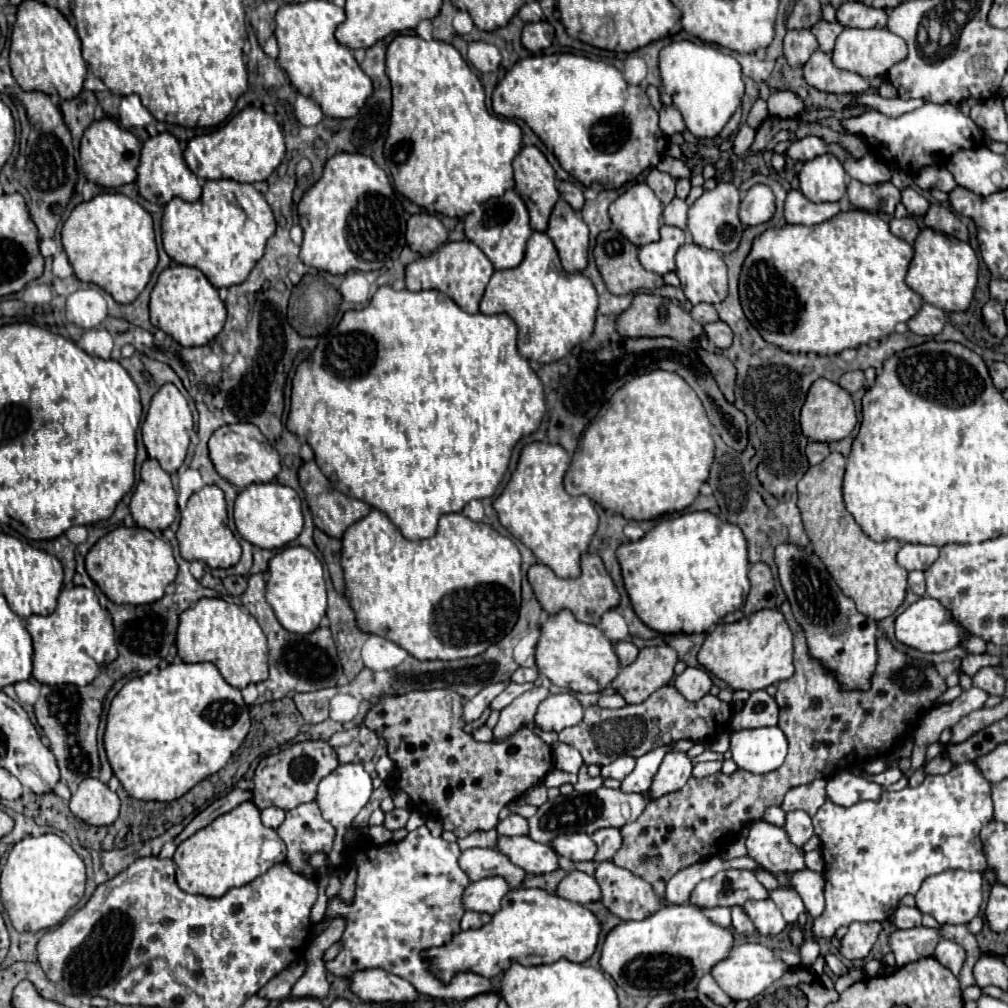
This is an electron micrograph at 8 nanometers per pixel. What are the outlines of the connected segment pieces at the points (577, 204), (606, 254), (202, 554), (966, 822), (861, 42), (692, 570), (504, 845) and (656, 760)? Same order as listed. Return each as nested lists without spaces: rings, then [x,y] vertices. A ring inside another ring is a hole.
[[[558,182],[558,190],[560,190],[562,200],[566,200],[574,210],[582,210],[584,196],[582,196],[582,190],[576,184],[572,184],[572,182]]]
[[[616,228],[600,232],[596,246],[594,246],[594,258],[596,258],[596,266],[598,266],[598,270],[604,278],[606,288],[616,296],[632,294],[632,292],[638,292],[638,290],[654,290],[654,288],[664,286],[662,276],[642,268],[642,264],[638,260],[638,248],[634,244],[630,244]]]
[[[204,486],[200,492],[192,494],[188,500],[188,506],[180,516],[180,528],[176,532],[182,558],[188,562],[202,560],[210,568],[234,566],[240,560],[242,548],[226,522],[228,522],[226,500],[224,500],[224,492],[218,486]]]
[[[968,760],[968,762],[962,762],[962,764],[956,764],[948,774],[940,776],[940,774],[928,774],[926,780],[916,786],[916,788],[910,788],[906,786],[904,790],[898,790],[898,792],[882,792],[880,800],[878,802],[872,802],[872,800],[864,800],[860,804],[854,804],[852,808],[840,808],[836,804],[832,804],[830,800],[826,800],[826,804],[820,808],[820,812],[816,812],[816,816],[812,818],[814,822],[814,832],[820,836],[822,840],[822,858],[826,862],[826,868],[824,868],[824,880],[826,880],[826,886],[824,886],[824,896],[826,896],[826,908],[822,912],[820,918],[814,920],[814,926],[812,926],[812,932],[810,936],[812,938],[830,938],[834,936],[834,932],[840,928],[840,926],[850,926],[852,922],[886,922],[892,918],[892,912],[898,908],[902,896],[906,894],[916,894],[920,884],[928,878],[928,876],[934,876],[934,874],[940,874],[944,870],[952,870],[952,868],[962,868],[962,870],[986,870],[986,856],[982,852],[982,842],[980,842],[980,828],[992,820],[992,800],[990,800],[990,782],[982,776],[982,770],[978,768],[978,764],[974,760]]]
[[[844,28],[836,40],[832,60],[842,70],[856,72],[864,78],[876,78],[876,76],[884,76],[894,64],[904,60],[906,54],[908,54],[908,48],[906,48],[904,40],[896,34],[892,34],[888,28],[882,28],[882,30],[876,30],[876,28],[872,28],[872,30]]]
[[[686,512],[661,518],[638,542],[628,542],[616,552],[622,566],[624,586],[636,608],[636,616],[662,634],[702,634],[718,624],[728,612],[740,610],[748,592],[748,542],[744,532],[730,522],[722,522],[712,512]]]
[[[498,836],[496,850],[528,874],[546,874],[558,868],[558,854],[548,844],[534,842],[528,836]]]
[[[666,744],[666,746],[660,746],[660,748],[654,748],[652,752],[640,756],[636,760],[636,768],[632,770],[632,774],[628,774],[624,780],[622,780],[622,786],[620,790],[622,792],[638,792],[638,794],[644,794],[650,790],[652,786],[652,780],[664,760],[664,756],[672,750],[672,744]]]

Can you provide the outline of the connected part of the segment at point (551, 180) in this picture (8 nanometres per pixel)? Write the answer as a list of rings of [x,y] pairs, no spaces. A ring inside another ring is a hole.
[[[524,146],[514,160],[516,192],[530,212],[530,228],[546,232],[554,204],[558,202],[556,174],[536,146]]]

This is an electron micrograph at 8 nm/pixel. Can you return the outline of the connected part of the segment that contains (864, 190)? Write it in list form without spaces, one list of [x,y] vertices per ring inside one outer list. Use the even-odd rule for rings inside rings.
[[[858,180],[848,182],[850,204],[858,210],[894,214],[894,206],[900,202],[900,190],[890,182],[884,184],[862,184]]]

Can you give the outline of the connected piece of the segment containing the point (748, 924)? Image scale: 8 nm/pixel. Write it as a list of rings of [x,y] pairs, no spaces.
[[[742,906],[732,908],[732,928],[740,934],[752,934],[754,932],[754,924],[748,918],[748,914],[742,910]]]

